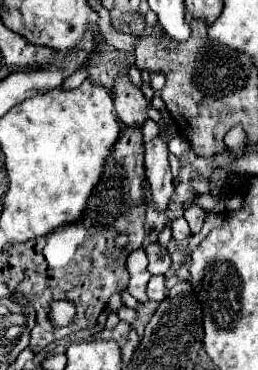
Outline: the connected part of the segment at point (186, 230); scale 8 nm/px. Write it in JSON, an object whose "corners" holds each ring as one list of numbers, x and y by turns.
{"corners":[[181,216,175,219,171,225,172,236,175,240,181,241,190,236,190,227,186,219]]}

